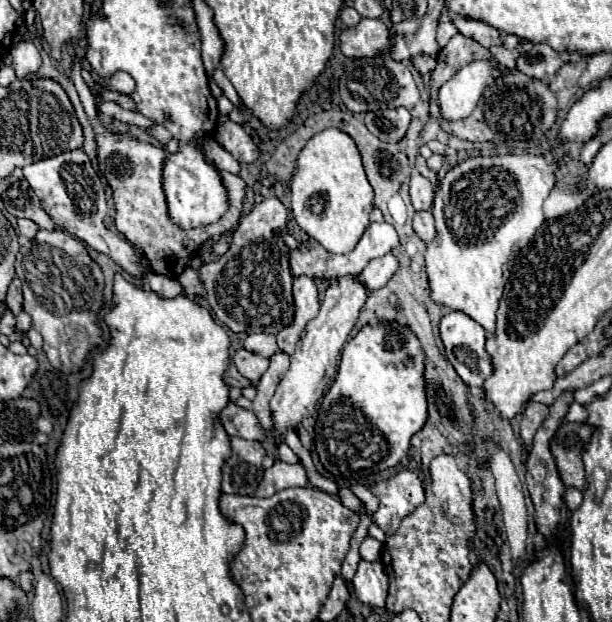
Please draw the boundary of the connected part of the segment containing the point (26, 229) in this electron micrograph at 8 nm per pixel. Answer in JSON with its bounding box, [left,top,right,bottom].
[17,218,39,240]

